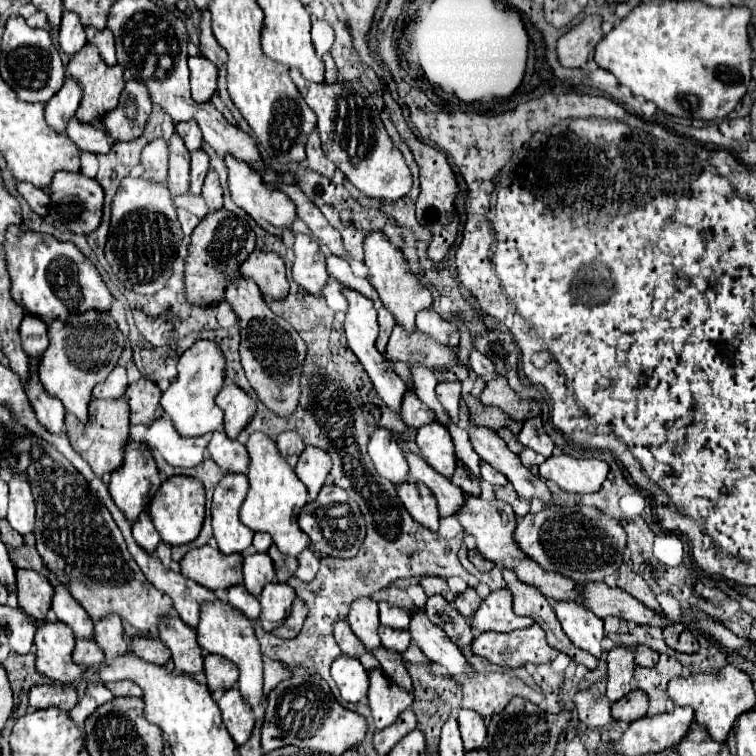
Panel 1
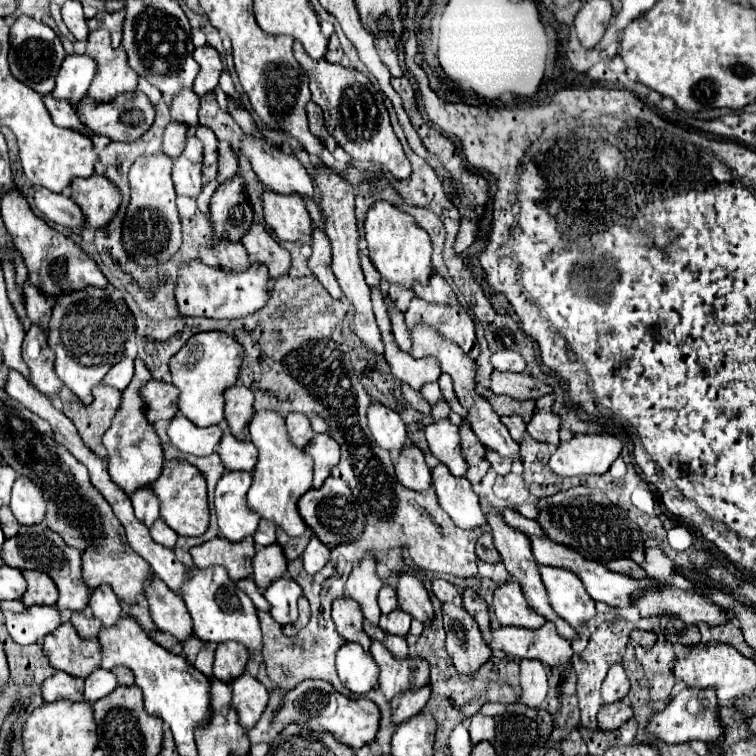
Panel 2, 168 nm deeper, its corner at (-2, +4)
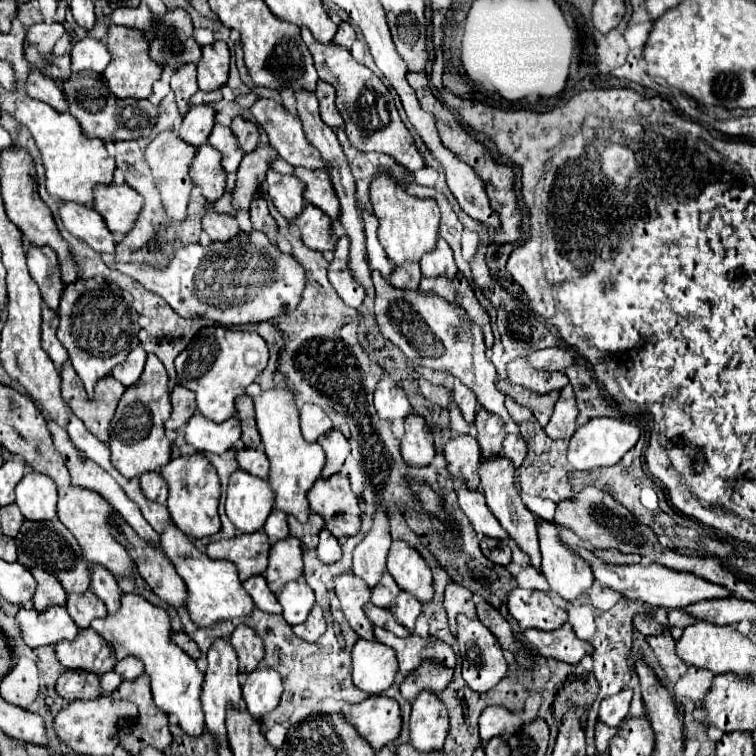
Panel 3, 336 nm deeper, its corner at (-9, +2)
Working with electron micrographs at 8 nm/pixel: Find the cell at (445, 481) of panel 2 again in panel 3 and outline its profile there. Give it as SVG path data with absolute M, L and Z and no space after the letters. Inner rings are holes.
M459 486L457 500L459 500L459 508L469 518L471 526L475 528L475 532L479 536L489 536L489 538L497 538L497 540L507 540L509 538L507 532L499 526L499 522L491 514L491 510L487 508L483 492L469 490L467 486Z

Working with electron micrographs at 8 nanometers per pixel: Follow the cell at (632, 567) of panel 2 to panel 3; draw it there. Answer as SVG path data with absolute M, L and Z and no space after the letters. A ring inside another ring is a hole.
M595 550L595 556L601 558L605 564L613 564L613 566L623 566L623 564L639 564L641 556L637 554L619 554L615 552L607 552L607 550Z

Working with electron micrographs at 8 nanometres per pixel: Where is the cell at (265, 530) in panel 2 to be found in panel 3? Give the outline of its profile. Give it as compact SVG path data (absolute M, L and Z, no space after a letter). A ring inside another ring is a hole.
M273 510L273 512L269 514L269 518L267 518L263 530L265 530L265 534L269 536L269 542L271 542L271 544L275 544L275 542L287 538L287 536L289 536L287 516L285 516L283 512L279 512L279 510Z

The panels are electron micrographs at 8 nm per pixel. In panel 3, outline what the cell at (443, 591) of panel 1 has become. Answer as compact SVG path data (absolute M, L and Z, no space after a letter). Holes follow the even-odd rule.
M451 582L447 584L445 588L445 610L447 610L447 616L449 616L449 626L451 626L451 632L455 634L455 616L457 614L465 614L469 618L477 618L475 616L475 604L473 604L473 594Z

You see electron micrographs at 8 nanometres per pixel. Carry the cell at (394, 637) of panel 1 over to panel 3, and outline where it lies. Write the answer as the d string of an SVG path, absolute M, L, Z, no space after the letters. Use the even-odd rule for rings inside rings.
M401 592L401 594L395 598L395 604L391 606L391 614L401 622L401 626L405 626L407 630L413 632L415 620L417 620L417 616L421 614L421 604L419 604L417 598L413 598L411 594Z

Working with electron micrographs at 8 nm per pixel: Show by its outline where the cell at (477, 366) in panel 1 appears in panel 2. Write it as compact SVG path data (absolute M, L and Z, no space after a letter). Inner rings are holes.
M504 350L504 352L496 352L492 354L492 366L496 370L510 370L510 372L524 372L526 370L526 360L512 350Z

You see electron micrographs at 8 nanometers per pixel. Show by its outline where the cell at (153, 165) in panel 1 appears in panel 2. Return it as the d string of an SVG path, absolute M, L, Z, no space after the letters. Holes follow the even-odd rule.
M170 122L166 132L164 132L164 142L162 142L162 152L176 158L184 146L186 146L186 134L188 134L188 126L180 124L180 122Z

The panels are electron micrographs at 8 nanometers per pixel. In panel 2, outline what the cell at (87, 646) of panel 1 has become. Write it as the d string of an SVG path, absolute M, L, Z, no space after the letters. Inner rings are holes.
M72 612L70 622L72 622L72 626L78 630L78 634L84 636L84 638L96 636L96 632L98 632L100 626L102 626L98 618L94 618L92 614L84 614L84 612Z

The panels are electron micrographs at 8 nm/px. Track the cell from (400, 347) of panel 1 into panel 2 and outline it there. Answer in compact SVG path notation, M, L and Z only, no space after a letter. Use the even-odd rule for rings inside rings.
M414 296L408 310L404 312L404 316L406 316L408 328L412 328L418 322L428 324L428 326L436 328L440 334L456 340L456 344L460 344L460 348L466 350L466 354L472 360L478 358L480 346L476 340L474 320L462 308L460 302L456 302L456 304L434 304L434 302L426 302L426 300Z

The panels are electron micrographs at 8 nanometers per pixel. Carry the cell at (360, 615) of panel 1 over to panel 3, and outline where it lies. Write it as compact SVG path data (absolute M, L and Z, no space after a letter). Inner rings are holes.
M377 512L371 532L353 550L353 574L373 588L383 572L387 572L387 554L391 546L389 522L385 512Z

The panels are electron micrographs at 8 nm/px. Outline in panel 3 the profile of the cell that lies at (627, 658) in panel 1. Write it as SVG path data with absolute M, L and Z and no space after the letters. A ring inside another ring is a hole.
M631 688L621 690L619 694L607 696L599 708L599 720L603 720L607 726L619 726L627 714L627 710L629 710L631 696L633 696Z

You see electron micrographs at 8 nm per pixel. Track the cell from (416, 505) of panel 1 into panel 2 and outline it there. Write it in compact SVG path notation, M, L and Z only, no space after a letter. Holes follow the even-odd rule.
M406 444L400 450L394 468L396 468L396 478L406 488L420 492L426 492L430 488L430 468L426 466L424 454L416 444Z

